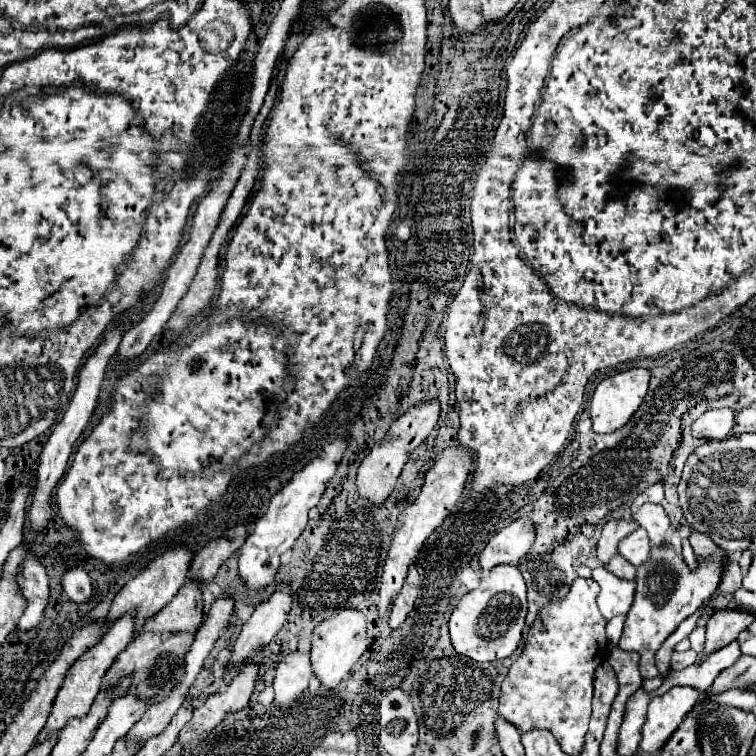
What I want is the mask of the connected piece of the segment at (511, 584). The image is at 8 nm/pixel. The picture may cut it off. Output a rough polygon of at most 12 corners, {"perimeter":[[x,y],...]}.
{"perimeter":[[497,565],[461,597],[449,633],[457,653],[495,661],[515,653],[527,585]]}

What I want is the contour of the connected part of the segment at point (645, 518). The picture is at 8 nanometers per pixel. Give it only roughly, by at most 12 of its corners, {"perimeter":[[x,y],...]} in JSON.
{"perimeter":[[645,503],[633,519],[663,547],[671,521],[661,505]]}

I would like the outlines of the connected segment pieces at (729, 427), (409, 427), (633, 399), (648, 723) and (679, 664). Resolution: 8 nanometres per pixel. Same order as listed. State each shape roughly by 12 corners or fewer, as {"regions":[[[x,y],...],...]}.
{"regions":[[[713,409],[693,423],[693,437],[725,439],[735,427],[733,409]],[[439,401],[401,415],[361,461],[357,493],[381,507],[433,431]],[[651,373],[603,379],[589,405],[593,431],[613,433],[639,409]],[[689,687],[653,697],[639,747],[659,751],[701,699]],[[693,649],[685,653],[675,651],[671,657],[671,669],[693,665],[699,655]]]}

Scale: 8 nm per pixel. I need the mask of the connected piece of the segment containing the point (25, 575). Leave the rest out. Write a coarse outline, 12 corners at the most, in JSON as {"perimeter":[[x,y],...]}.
{"perimeter":[[27,559],[17,583],[27,599],[19,629],[37,627],[49,599],[45,567]]}

